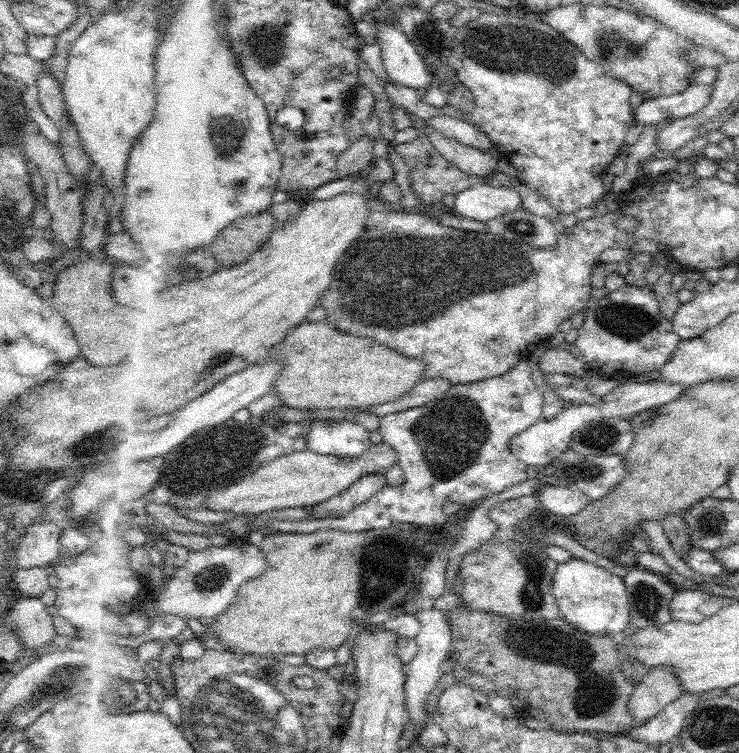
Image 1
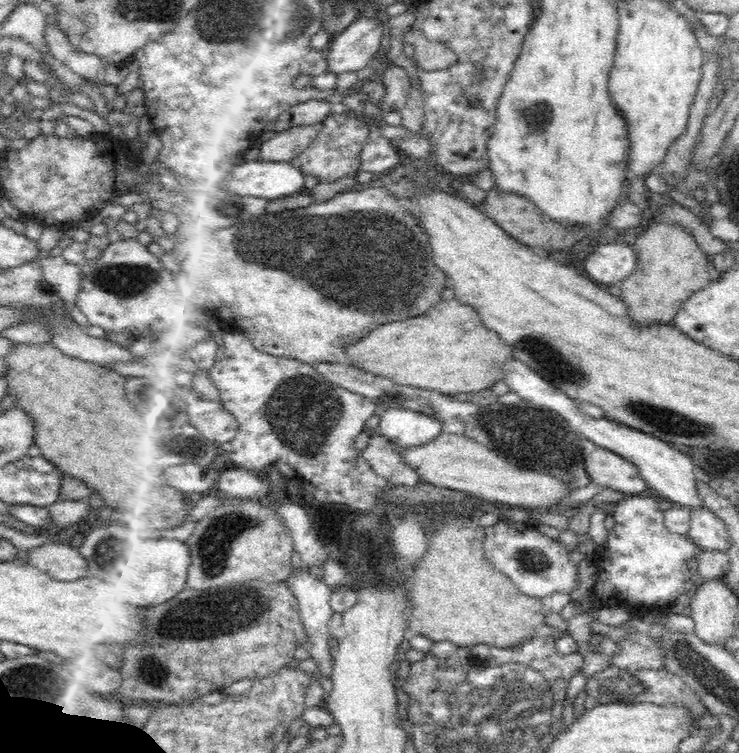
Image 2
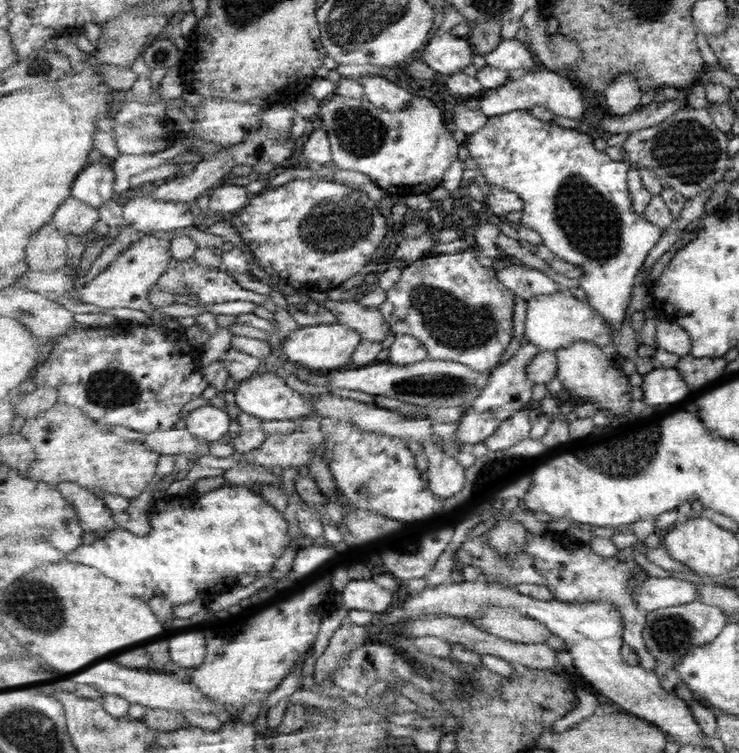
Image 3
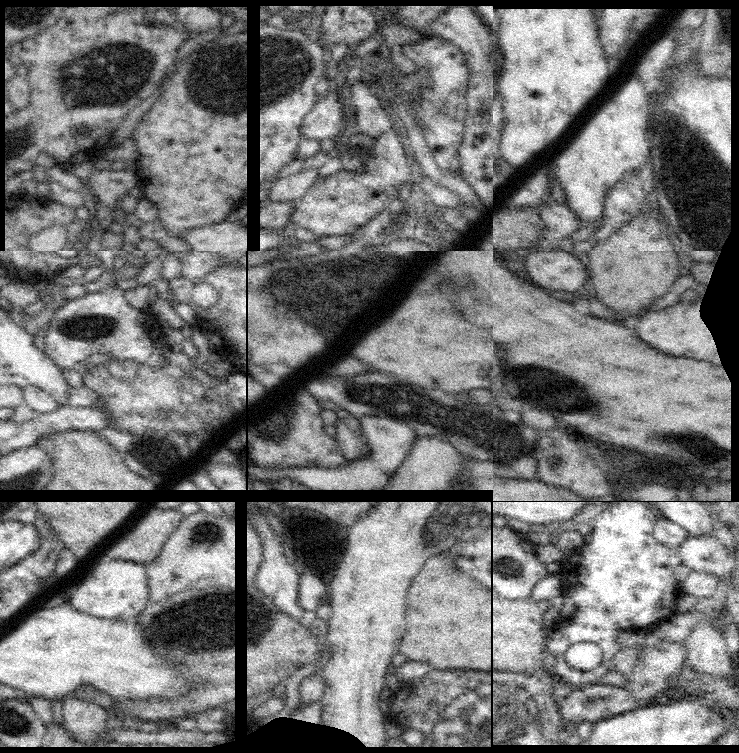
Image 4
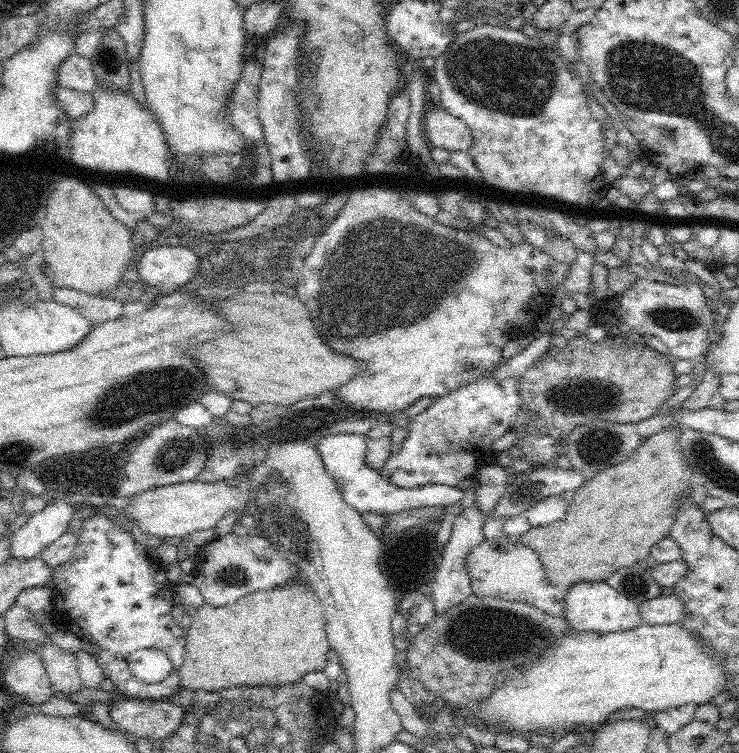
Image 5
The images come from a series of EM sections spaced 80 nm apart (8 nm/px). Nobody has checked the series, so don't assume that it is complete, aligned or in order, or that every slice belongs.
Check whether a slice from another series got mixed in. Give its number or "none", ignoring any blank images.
3

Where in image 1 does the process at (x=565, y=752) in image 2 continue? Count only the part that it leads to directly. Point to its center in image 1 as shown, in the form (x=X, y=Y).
(x=157, y=747)

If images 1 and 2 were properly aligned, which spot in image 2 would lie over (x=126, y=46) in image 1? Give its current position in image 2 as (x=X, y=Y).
(x=639, y=17)

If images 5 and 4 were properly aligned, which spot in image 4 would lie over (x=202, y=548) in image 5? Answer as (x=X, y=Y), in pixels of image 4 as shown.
(x=530, y=540)

